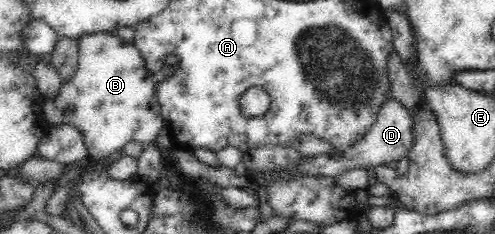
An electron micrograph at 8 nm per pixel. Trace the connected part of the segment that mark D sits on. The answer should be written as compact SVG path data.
M388 98L378 112L376 121L371 128L351 147L342 153L316 154L306 159L295 173L310 175L328 175L330 177L346 173L351 169L376 168L380 165L393 166L394 163L407 157L412 147L412 114L394 98Z

